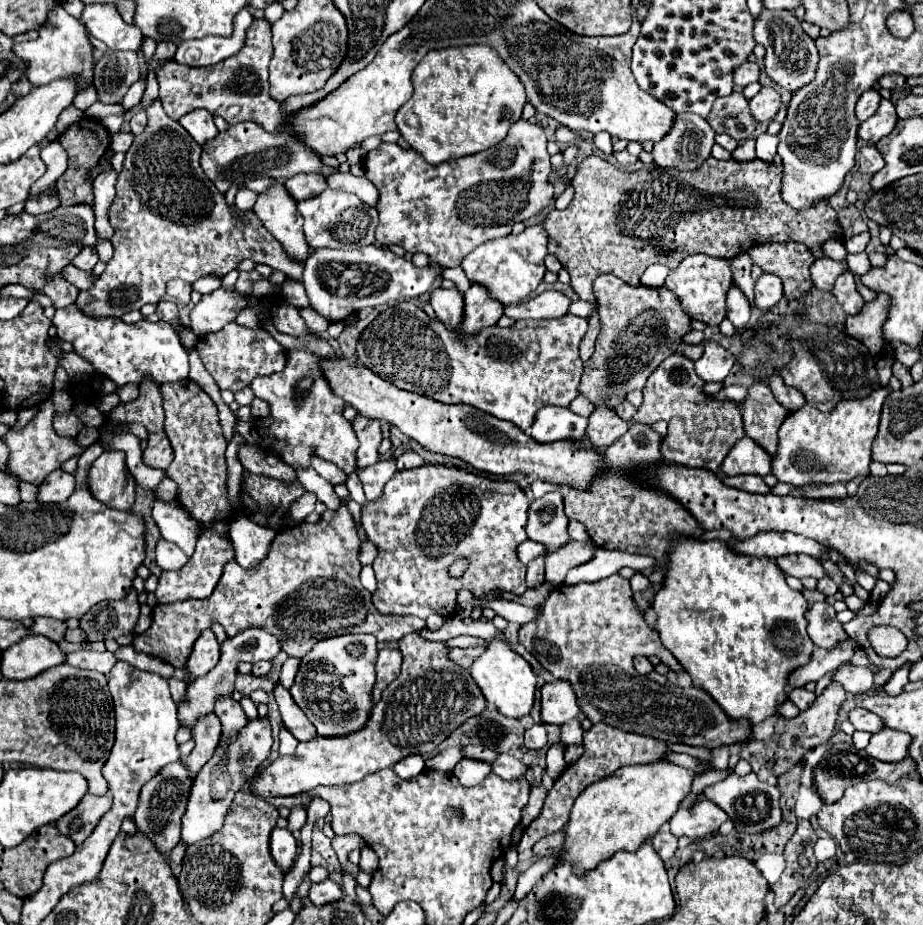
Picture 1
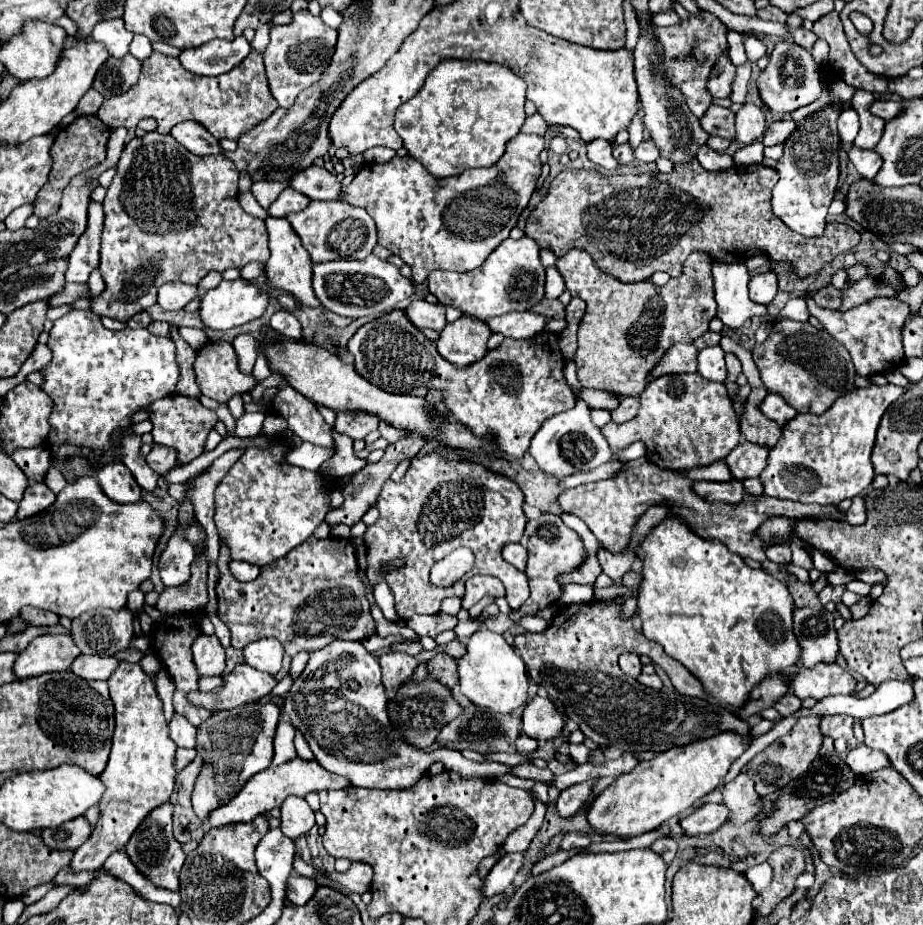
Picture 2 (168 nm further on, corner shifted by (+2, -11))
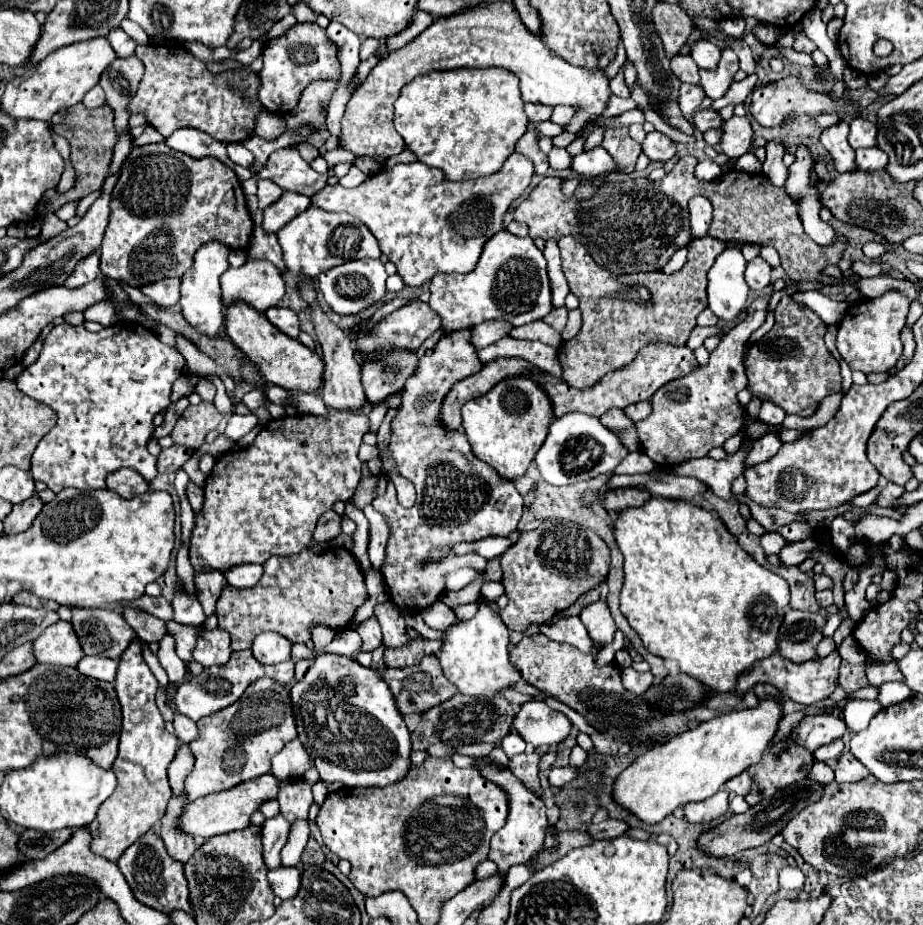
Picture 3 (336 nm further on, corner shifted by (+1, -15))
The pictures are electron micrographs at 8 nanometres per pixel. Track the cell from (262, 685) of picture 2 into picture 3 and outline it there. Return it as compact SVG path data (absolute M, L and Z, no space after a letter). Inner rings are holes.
M250 649L234 651L226 665L222 665L222 667L208 667L208 669L204 669L202 675L192 677L190 681L182 683L178 687L178 691L176 691L174 703L176 703L176 709L182 715L190 717L192 721L198 721L202 717L208 717L208 715L224 709L224 707L232 705L234 701L238 701L242 697L242 693L248 689L248 685L252 685L256 679L262 679L262 677L270 677L270 679L274 679L280 685L290 685L292 677L294 677L294 661L288 659L284 663L278 663L278 665L272 665L272 667L264 667L264 665L256 663L256 659L252 657Z

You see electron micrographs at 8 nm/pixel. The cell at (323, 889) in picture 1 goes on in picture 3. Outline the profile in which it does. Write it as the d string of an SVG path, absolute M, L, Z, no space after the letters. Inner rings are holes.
M280 867L280 871L268 873L268 883L272 883L272 891L280 899L294 899L300 891L300 881L302 875L296 867Z

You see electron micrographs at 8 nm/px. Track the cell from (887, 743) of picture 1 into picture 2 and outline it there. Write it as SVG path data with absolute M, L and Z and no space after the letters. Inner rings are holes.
M857 745L857 747L853 747L849 751L845 763L857 775L865 775L865 773L877 771L881 767L887 767L889 765L889 759L887 759L887 755L883 755L883 751L875 751L875 749L869 749L865 745Z

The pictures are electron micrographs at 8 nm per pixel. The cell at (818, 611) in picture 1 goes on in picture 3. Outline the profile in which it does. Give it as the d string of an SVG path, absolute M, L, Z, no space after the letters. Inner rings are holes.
M788 609L786 611L786 617L784 617L784 623L780 627L780 655L782 657L788 657L790 661L794 663L804 663L804 661L810 661L810 659L816 659L816 649L818 649L818 643L824 639L824 629L826 625L826 619L818 613L808 613L808 611L794 611L794 609Z

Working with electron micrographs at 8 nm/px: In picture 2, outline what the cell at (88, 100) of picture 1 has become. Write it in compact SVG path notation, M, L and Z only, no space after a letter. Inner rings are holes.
M89 89L89 91L81 97L75 113L77 113L77 115L95 115L95 113L99 111L99 107L101 107L103 101L105 101L103 95L99 95L95 89Z

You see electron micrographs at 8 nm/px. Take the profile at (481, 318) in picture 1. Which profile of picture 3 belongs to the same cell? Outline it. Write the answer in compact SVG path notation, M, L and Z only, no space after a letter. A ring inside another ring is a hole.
M470 329L452 331L434 345L430 355L424 355L420 359L418 371L414 373L412 379L406 381L406 387L402 393L402 405L398 409L396 419L392 421L390 451L392 451L392 457L398 461L400 475L404 475L408 481L412 481L416 491L418 491L416 505L412 509L404 509L398 503L396 489L392 483L388 483L384 495L380 495L372 501L374 509L384 515L384 519L390 527L390 537L386 543L386 565L382 569L382 575L386 579L388 589L390 589L392 603L402 613L424 613L428 607L432 607L436 601L440 601L440 597L446 593L446 575L448 573L462 569L462 567L470 567L474 571L484 571L488 565L488 559L484 559L480 555L454 555L452 547L456 543L474 543L474 541L486 539L490 535L508 537L512 531L516 531L518 521L520 521L522 511L524 511L522 495L516 491L514 483L500 477L484 461L476 459L466 435L440 431L440 427L436 427L436 411L440 411L440 399L444 399L444 395L450 391L450 387L456 381L466 379L482 369L482 363L478 359L478 351L472 345L470 337L472 337ZM436 547L444 547L444 551L446 551L444 559L434 561L428 557L430 551Z

